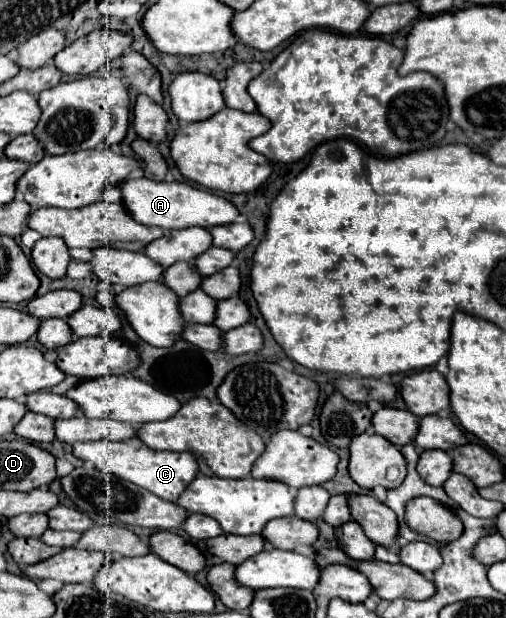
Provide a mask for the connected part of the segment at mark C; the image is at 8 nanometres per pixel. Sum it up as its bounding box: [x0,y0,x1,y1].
[74,439,198,501]

